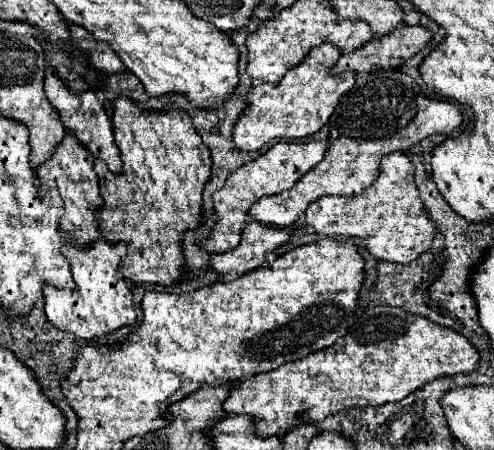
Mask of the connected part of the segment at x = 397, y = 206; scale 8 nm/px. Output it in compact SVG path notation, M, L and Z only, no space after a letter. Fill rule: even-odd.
M395 151L383 157L381 161L381 173L373 181L371 187L363 189L359 195L343 197L343 195L325 195L309 205L305 211L305 225L313 227L315 233L327 235L327 237L357 237L367 241L369 253L379 261L393 261L399 265L409 265L415 261L421 253L431 249L433 237L435 237L435 223L429 219L423 201L419 199L419 189L413 181L413 163L409 161L409 155L403 151Z

